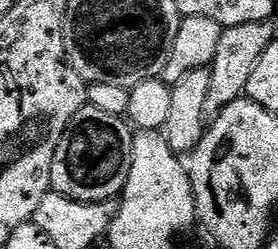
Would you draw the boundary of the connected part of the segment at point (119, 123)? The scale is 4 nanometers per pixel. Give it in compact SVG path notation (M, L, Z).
M84 105L70 120L68 130L54 152L52 190L75 202L107 202L119 199L132 167L134 130L121 115Z

